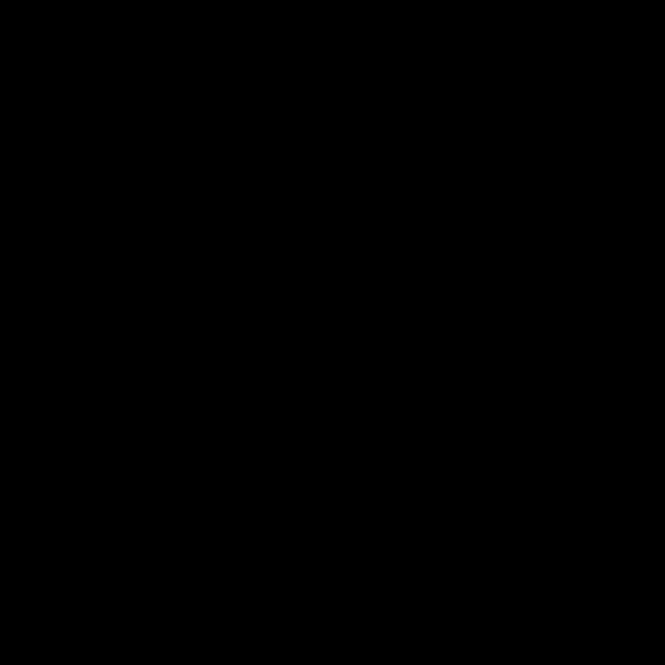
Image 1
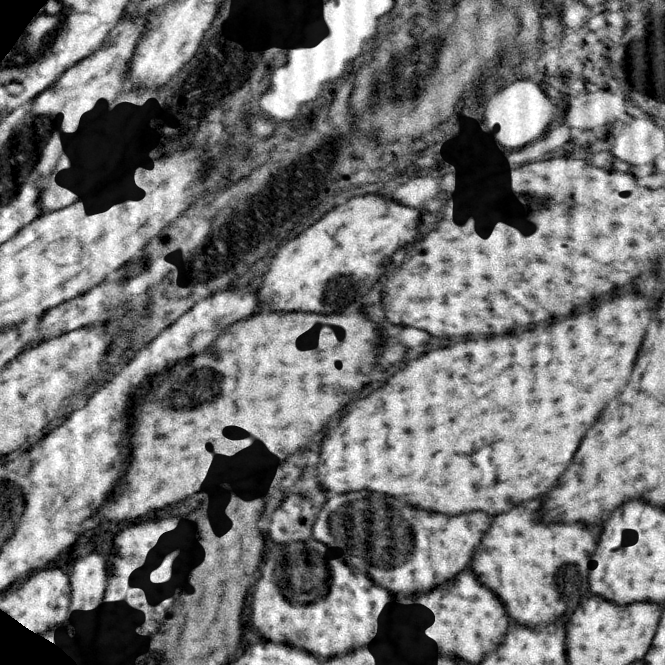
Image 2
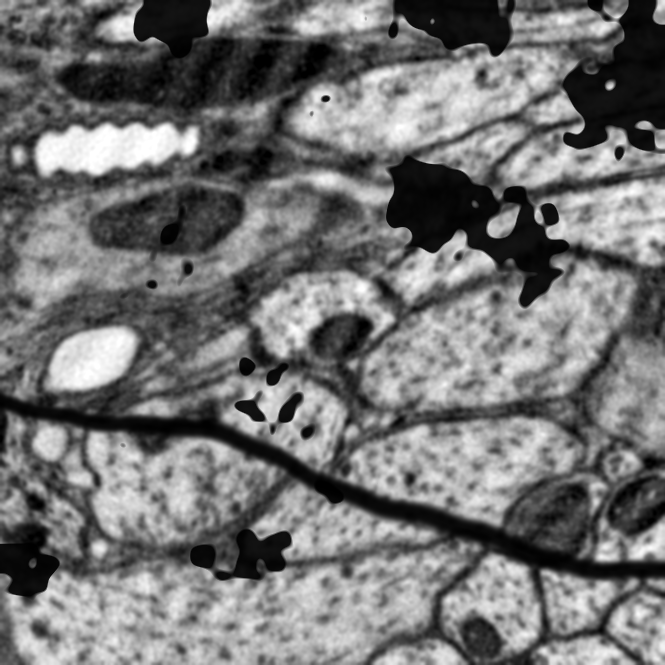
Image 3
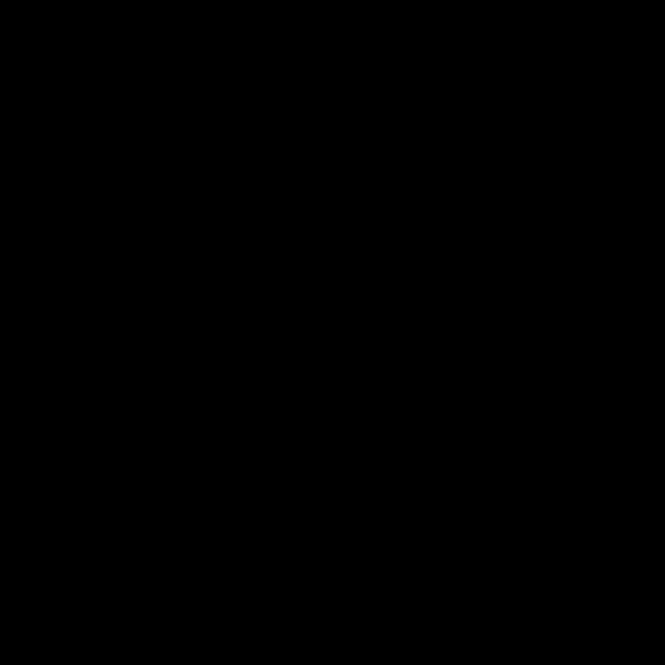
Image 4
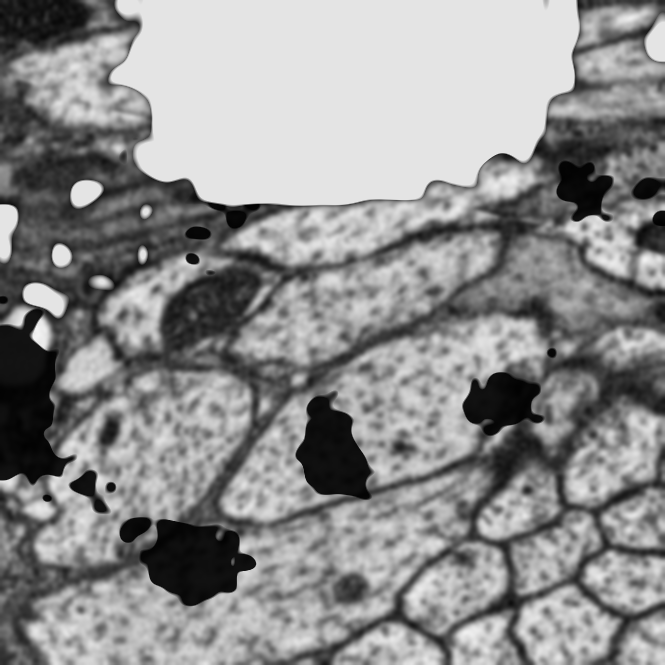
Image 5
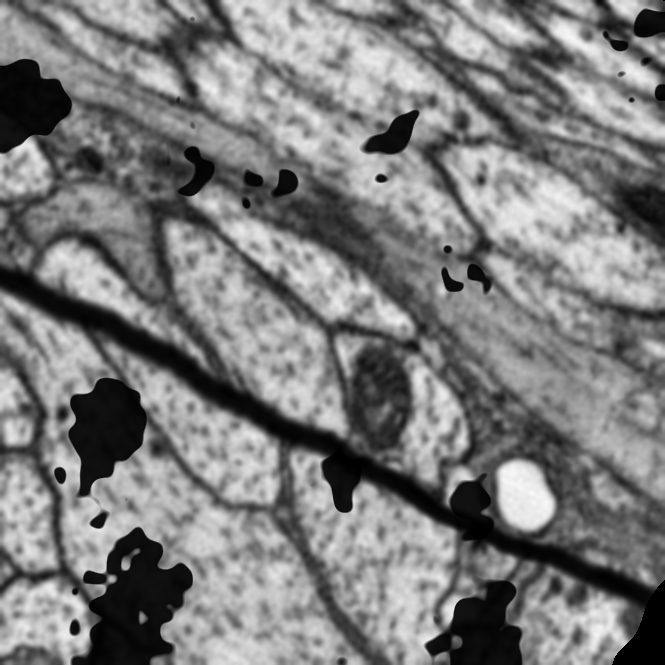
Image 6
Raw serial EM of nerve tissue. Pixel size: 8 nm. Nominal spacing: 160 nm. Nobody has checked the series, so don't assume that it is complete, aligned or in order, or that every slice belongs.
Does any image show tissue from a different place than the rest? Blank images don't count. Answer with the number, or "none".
none

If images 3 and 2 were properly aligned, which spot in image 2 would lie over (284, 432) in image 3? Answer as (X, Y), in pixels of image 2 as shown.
(486, 275)

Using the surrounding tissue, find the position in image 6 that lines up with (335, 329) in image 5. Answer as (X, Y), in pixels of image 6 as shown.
(247, 345)

